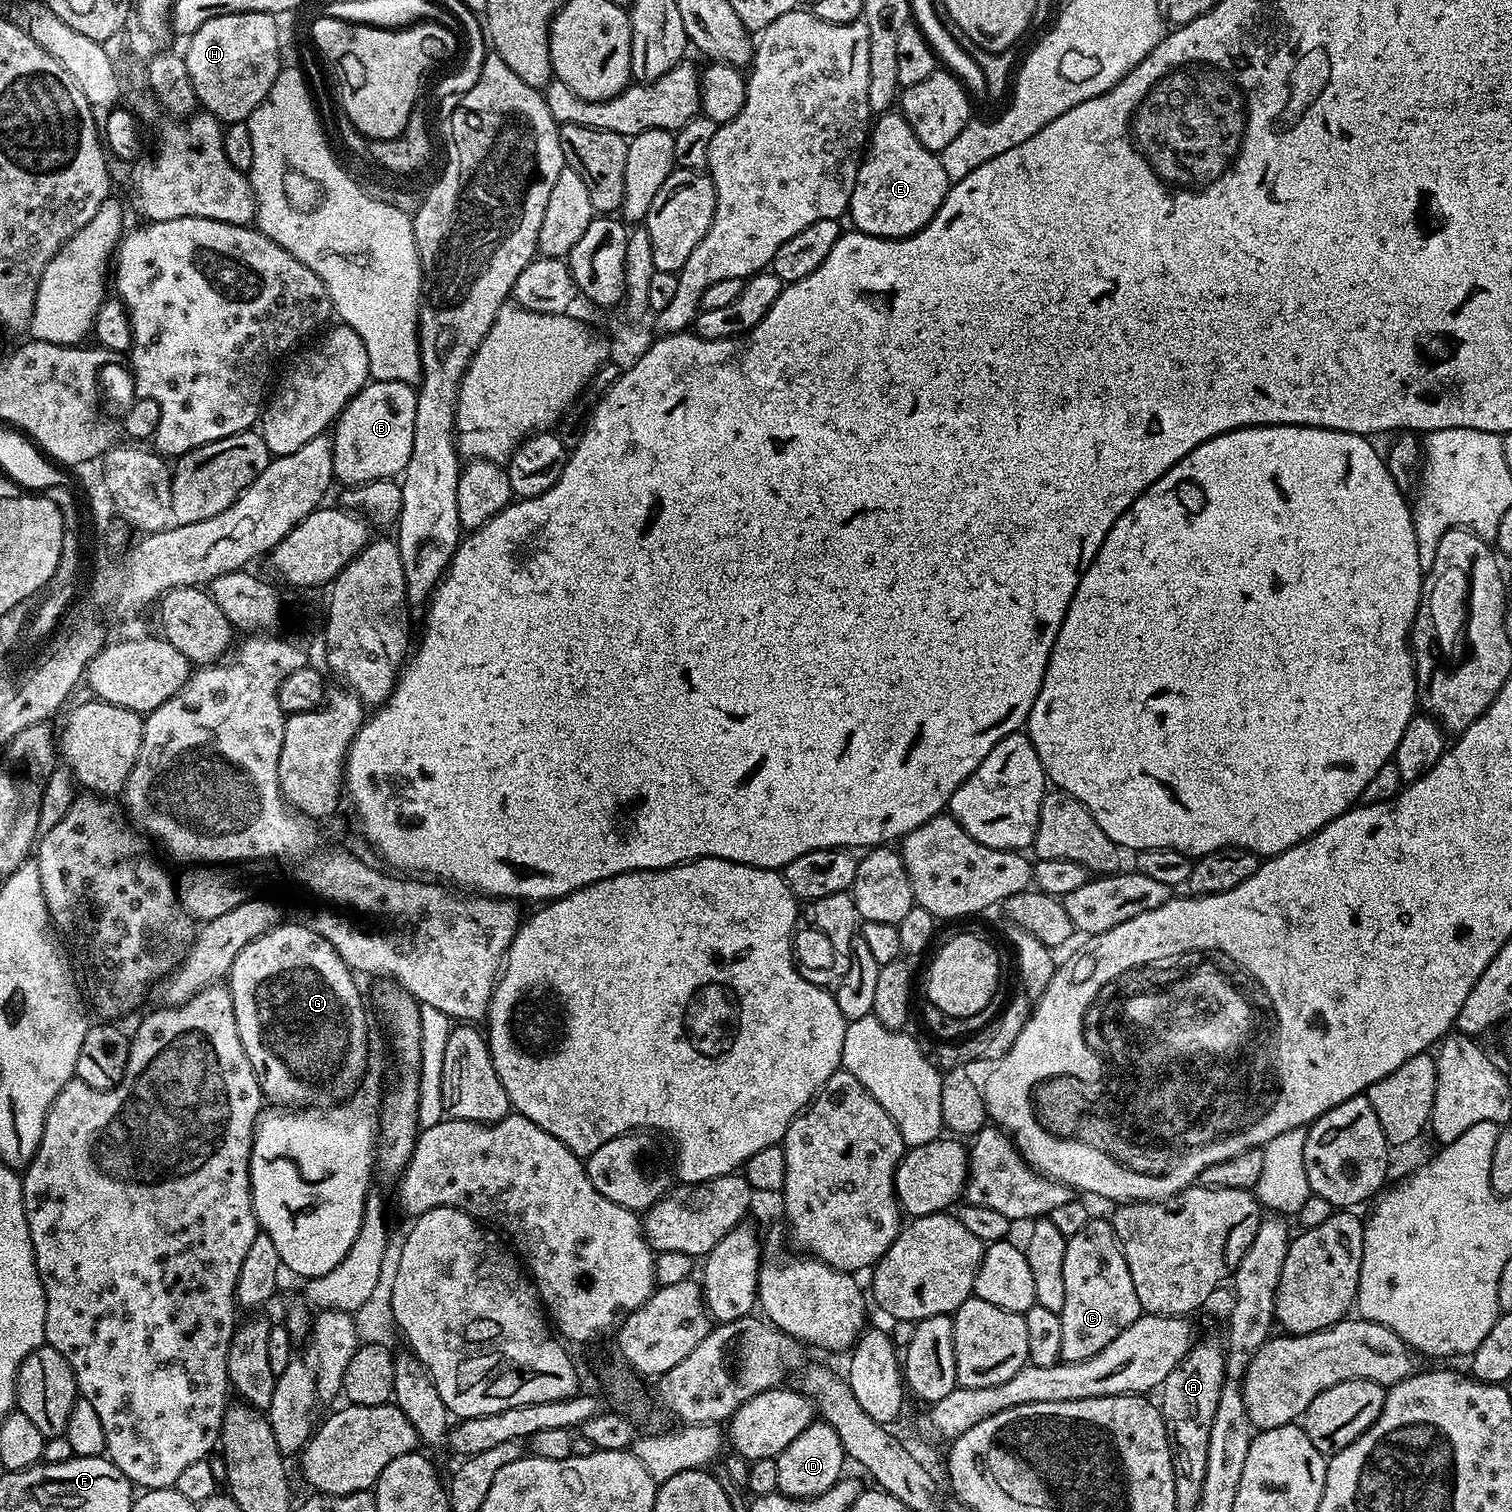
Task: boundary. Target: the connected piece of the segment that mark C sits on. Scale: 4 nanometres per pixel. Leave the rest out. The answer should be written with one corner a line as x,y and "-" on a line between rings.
1089,1219
1078,1234
1068,1237
1062,1278
1066,1303
1059,1312
1062,1322
1061,1361
1077,1364
1098,1354
1142,1315
1138,1293
1130,1279
1130,1266
1126,1266
1111,1219

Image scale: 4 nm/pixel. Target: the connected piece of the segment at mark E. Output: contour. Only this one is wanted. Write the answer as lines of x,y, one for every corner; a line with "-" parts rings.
899,111
881,112
875,117
870,143
848,203
851,227
887,240
913,236
932,221
949,187
950,181
946,170
942,170
939,155
918,142
914,130
910,130
910,122
906,122

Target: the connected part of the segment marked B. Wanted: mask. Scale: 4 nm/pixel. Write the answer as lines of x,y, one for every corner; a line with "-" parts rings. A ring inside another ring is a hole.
372,380
360,389
334,421
332,437
333,477
341,485
365,484
371,480
390,480
399,477
410,462
410,450
414,450
414,414
417,389
406,382

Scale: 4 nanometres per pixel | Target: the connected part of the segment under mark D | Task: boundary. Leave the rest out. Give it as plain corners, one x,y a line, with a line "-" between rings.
813,1422
810,1426
806,1426
806,1430
802,1430
802,1434
798,1434
798,1438
794,1438
794,1442
790,1442
790,1446
786,1446
786,1450
782,1450
782,1454
775,1457
775,1461
778,1466
776,1492
795,1500
809,1500
818,1494
826,1494
826,1490
830,1490
830,1486
834,1486
845,1475
846,1457
842,1442
838,1438
834,1426
823,1422

